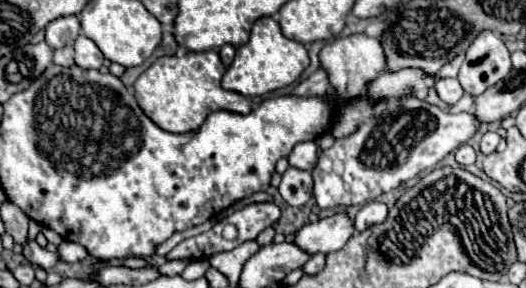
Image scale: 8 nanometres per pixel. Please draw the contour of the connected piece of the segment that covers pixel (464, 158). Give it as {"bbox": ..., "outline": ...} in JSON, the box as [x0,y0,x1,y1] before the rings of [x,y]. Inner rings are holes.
{"bbox":[455,144,475,166],"outline":[[[463,144],[455,150],[455,160],[461,166],[471,166],[471,164],[475,164],[475,150],[469,144]]]}

